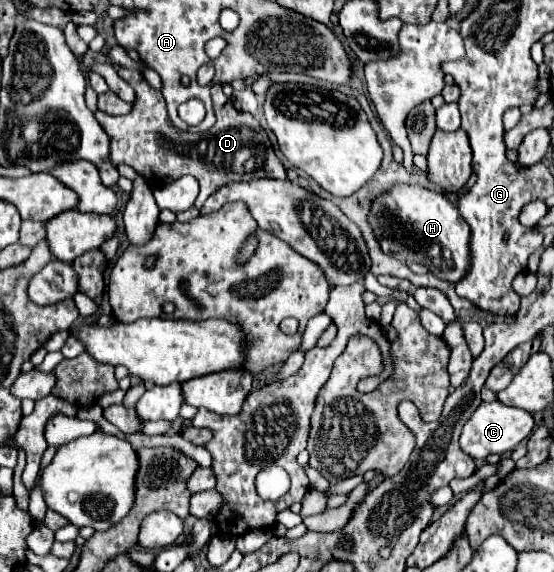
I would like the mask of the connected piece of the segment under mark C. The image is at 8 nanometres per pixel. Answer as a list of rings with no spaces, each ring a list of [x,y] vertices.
[[[499,400],[481,402],[481,406],[473,412],[473,416],[469,418],[469,422],[463,426],[461,448],[471,458],[483,458],[485,460],[489,454],[499,454],[501,456],[505,452],[515,450],[515,446],[531,434],[533,426],[535,426],[533,416],[527,410],[505,406]]]

